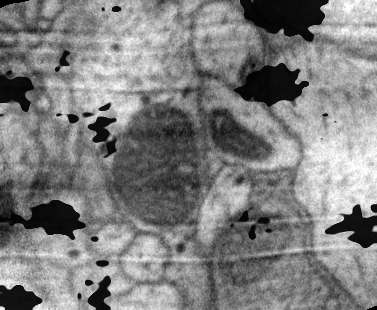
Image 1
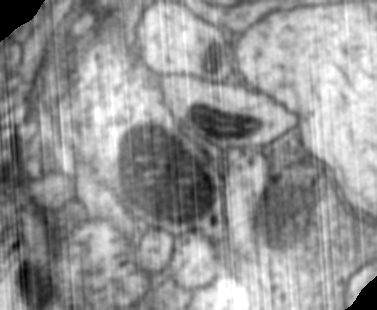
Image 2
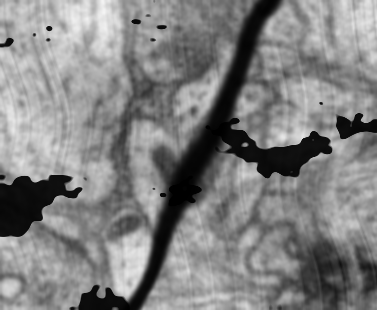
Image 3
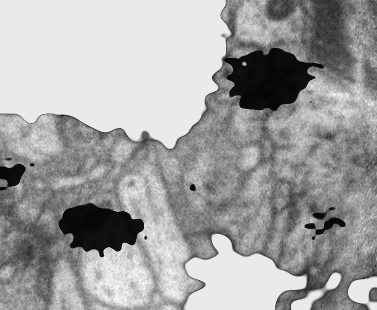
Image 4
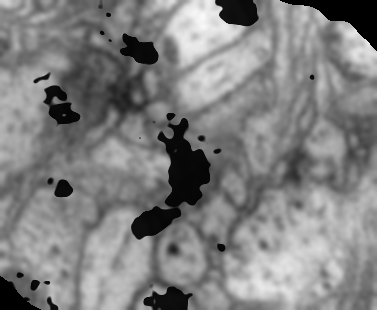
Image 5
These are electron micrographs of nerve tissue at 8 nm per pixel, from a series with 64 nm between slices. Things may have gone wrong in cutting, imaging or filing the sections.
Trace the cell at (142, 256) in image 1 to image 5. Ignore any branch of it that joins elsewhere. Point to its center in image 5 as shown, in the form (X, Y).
(181, 251)

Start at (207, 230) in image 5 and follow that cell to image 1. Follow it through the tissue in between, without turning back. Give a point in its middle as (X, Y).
(109, 240)

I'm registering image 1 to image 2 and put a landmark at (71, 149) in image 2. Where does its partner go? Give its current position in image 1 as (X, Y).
(88, 104)

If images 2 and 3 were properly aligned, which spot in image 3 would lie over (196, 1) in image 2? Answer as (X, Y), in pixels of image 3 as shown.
(101, 271)

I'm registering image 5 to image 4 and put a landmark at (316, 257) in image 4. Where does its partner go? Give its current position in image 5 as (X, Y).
(347, 149)

